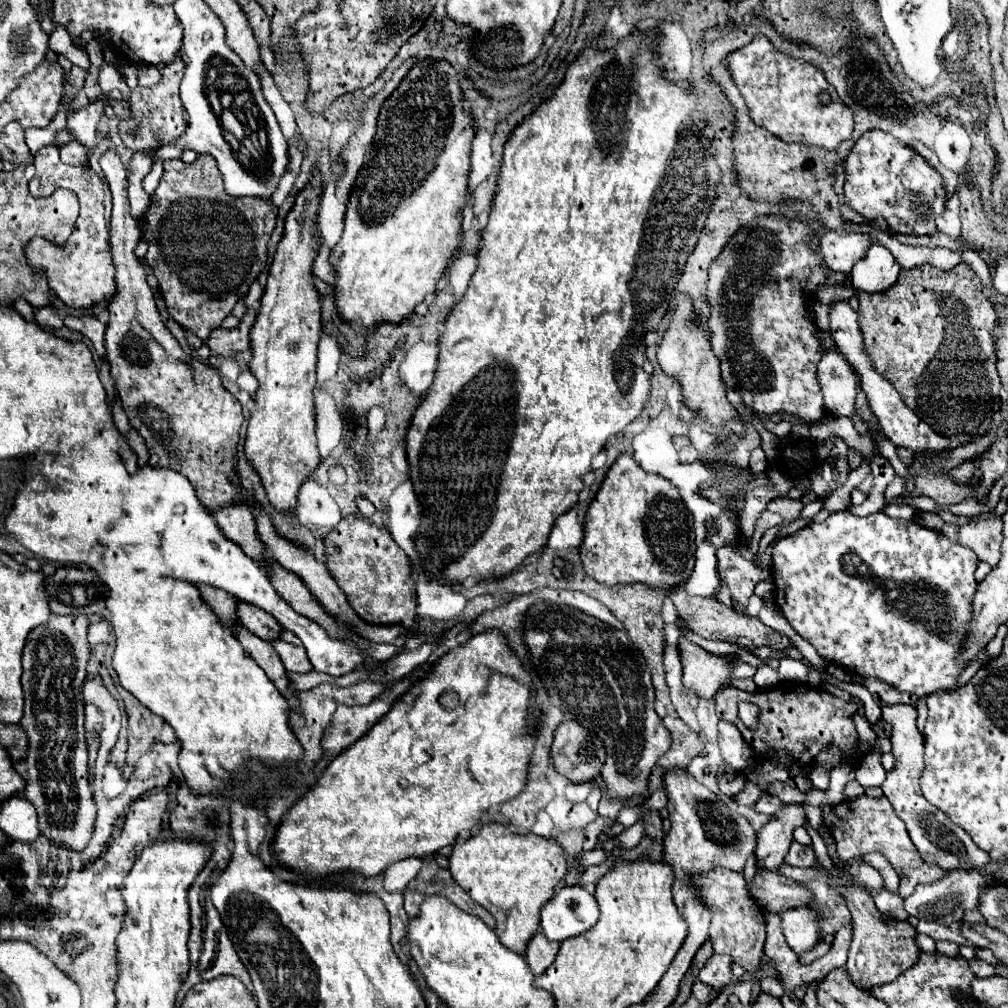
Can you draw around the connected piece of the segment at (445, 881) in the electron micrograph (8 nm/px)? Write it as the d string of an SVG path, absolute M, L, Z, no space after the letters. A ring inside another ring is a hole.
M424 860L424 866L422 870L416 874L414 880L408 882L408 886L404 888L404 910L408 914L408 918L416 918L418 916L418 910L420 910L420 904L424 902L424 898L428 896L442 896L442 898L448 898L452 904L456 904L460 910L468 912L468 914L474 914L476 918L484 920L486 926L490 930L496 930L496 924L494 924L494 916L482 908L480 904L476 904L458 884L456 880L452 878L452 874L444 868L440 868L434 860Z

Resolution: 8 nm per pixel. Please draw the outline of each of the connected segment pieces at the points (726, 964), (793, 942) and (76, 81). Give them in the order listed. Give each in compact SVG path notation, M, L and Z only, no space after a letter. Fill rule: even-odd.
M714 954L706 966L700 970L698 980L712 986L716 994L720 994L724 988L728 988L732 984L732 960L730 956L720 956Z
M806 908L788 910L788 912L782 912L780 916L782 916L782 930L786 936L786 942L794 952L804 954L812 946L816 946L818 926L812 910L806 910Z
M73 65L70 70L68 81L72 84L72 86L74 86L74 88L81 90L83 88L86 76L87 73L84 70Z

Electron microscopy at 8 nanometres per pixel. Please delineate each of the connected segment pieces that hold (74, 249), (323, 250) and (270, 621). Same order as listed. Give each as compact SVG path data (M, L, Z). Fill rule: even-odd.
M44 146L36 156L36 174L28 184L32 196L50 196L56 188L72 190L80 200L80 216L76 220L72 238L64 248L56 248L44 238L32 238L26 244L26 262L34 274L40 274L48 280L50 290L66 306L72 308L90 308L100 300L108 300L116 292L114 284L114 264L108 244L108 226L104 218L104 186L100 176L90 166L66 166L60 160L56 146Z
M320 246L318 248L318 256L316 256L316 262L314 262L314 276L320 278L322 282L326 284L334 284L336 276L334 276L334 270L330 268L330 248L328 246Z
M238 602L238 618L242 626L248 628L254 636L260 636L260 640L266 640L268 644L280 640L282 626L268 612L246 602Z

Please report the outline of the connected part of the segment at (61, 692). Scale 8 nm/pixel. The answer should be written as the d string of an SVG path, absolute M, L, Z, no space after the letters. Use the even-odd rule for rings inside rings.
M52 614L48 624L34 628L28 634L28 642L22 654L22 688L24 688L24 716L20 720L28 734L28 756L16 764L16 772L24 778L26 786L22 796L36 806L40 832L60 848L72 848L82 852L94 832L96 802L88 784L88 750L84 738L84 704L82 704L82 682L86 678L88 664L88 616L56 616Z

